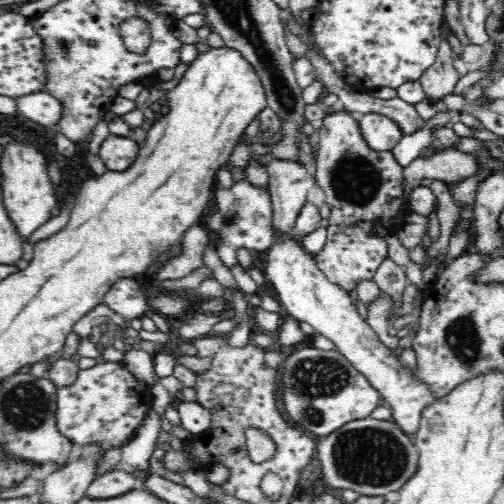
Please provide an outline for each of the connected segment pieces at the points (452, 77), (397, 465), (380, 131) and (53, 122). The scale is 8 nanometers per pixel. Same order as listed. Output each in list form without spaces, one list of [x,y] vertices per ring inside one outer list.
[[[445,37],[442,38],[435,63],[422,73],[418,81],[430,101],[438,102],[440,98],[455,89],[458,83],[458,71],[454,69],[454,58]]]
[[[372,417],[351,420],[329,435],[320,437],[315,457],[320,460],[329,488],[353,490],[366,496],[384,496],[400,490],[417,471],[418,462],[413,436],[407,435],[393,420]]]
[[[380,114],[359,117],[359,124],[366,143],[376,151],[392,151],[405,135],[392,119]]]
[[[46,91],[16,101],[23,116],[45,128],[58,127],[63,120],[63,105]]]

